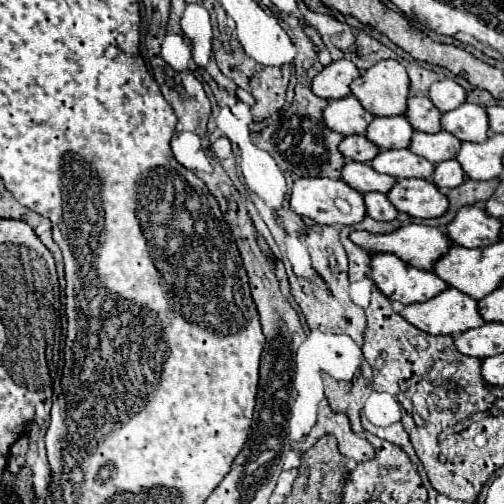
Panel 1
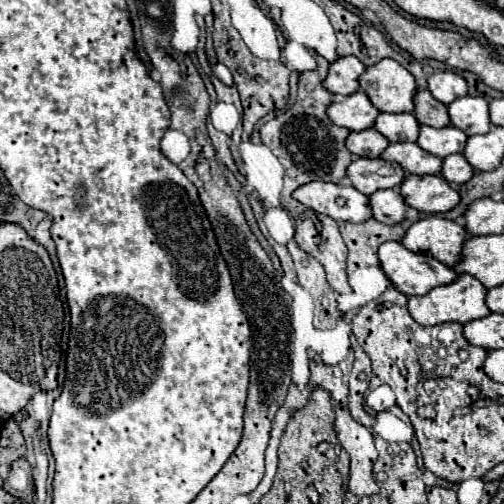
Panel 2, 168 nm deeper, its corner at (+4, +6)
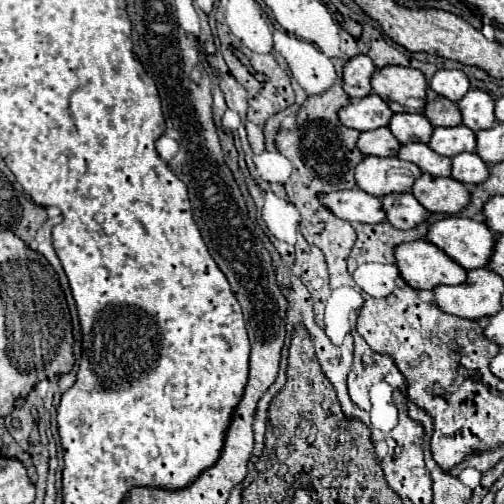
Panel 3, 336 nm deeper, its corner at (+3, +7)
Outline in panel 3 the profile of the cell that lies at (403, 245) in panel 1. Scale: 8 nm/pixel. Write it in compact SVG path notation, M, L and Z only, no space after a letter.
M448 216L434 222L424 240L438 246L464 270L474 270L488 264L494 246L494 232L490 232L484 222Z

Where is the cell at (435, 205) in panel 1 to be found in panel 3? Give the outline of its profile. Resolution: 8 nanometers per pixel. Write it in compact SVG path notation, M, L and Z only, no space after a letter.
M422 174L412 188L414 198L428 212L456 214L470 202L470 192L466 186L454 178L436 178L430 174Z

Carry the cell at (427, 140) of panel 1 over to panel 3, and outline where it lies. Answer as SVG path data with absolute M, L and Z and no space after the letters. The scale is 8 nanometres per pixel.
M458 124L452 128L434 128L428 146L436 154L452 158L460 152L474 152L476 138L470 128L466 128L464 124Z

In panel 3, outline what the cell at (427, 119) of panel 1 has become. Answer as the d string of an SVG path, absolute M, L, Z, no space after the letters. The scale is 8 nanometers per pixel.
M428 88L428 100L424 108L424 116L430 120L430 124L436 126L458 126L460 124L460 112L454 102L446 100L444 96L438 96L434 90Z

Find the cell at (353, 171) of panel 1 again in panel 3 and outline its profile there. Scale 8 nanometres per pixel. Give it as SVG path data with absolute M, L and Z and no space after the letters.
M366 156L356 166L356 184L364 192L382 198L390 192L410 192L414 180L420 176L420 168L412 162L404 162L396 156L380 158Z

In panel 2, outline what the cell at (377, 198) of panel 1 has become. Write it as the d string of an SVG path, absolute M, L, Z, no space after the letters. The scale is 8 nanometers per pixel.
M381 189L375 191L371 197L371 209L373 209L373 217L385 225L397 225L405 219L405 211L409 209L409 205L405 203L405 199L401 197L401 193L397 189Z

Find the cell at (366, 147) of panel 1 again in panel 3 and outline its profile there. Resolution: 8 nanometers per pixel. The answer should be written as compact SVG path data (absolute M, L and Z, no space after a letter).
M376 128L362 132L358 138L358 150L364 156L396 156L400 144L392 136L390 128Z

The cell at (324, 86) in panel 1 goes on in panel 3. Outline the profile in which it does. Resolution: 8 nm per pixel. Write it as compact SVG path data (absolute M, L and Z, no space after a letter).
M358 54L354 58L350 58L344 66L344 74L342 74L342 88L350 98L362 98L368 96L372 92L370 86L370 76L374 74L376 66L372 64L372 60L364 54Z

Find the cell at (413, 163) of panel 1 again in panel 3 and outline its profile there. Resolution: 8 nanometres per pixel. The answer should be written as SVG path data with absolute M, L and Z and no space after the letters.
M404 144L398 154L400 160L408 160L414 162L422 172L428 172L432 176L450 176L452 172L452 162L446 156L436 154L434 150L430 150L426 144Z

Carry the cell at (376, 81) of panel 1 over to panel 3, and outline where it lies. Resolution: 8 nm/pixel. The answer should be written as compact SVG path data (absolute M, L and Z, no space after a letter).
M384 66L372 74L372 90L392 112L422 112L426 104L426 78L416 68Z

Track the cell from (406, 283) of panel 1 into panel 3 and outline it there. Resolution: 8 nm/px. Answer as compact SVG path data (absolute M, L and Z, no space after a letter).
M426 240L404 242L394 248L396 266L414 290L432 290L440 284L462 284L466 270Z

